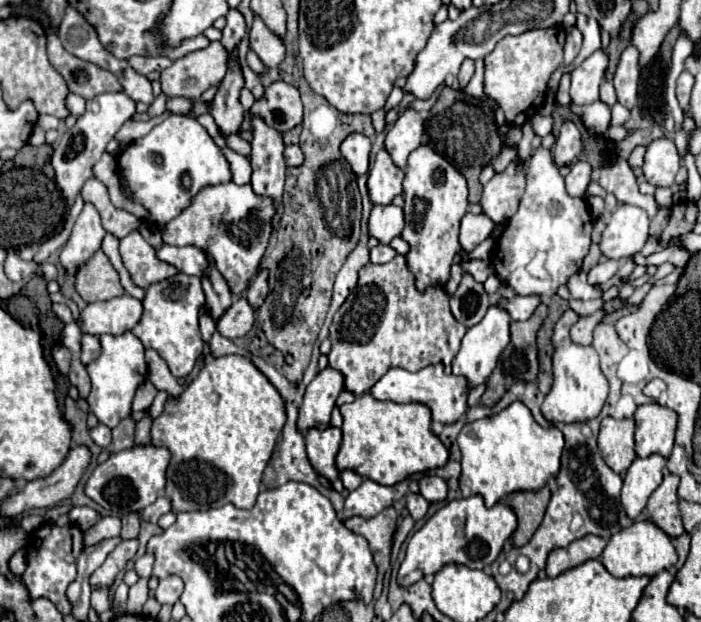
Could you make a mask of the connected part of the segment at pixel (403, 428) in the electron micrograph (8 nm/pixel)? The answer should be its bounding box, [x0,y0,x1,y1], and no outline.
[336,394,448,486]

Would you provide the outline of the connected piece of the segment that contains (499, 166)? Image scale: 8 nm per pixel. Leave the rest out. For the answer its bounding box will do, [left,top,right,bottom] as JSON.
[492,146,516,172]

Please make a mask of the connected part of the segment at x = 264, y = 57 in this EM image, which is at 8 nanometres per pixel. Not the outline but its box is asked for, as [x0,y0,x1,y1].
[250,16,284,68]

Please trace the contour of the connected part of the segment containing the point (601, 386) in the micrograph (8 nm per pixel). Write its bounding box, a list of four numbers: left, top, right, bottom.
[542,308,608,424]

